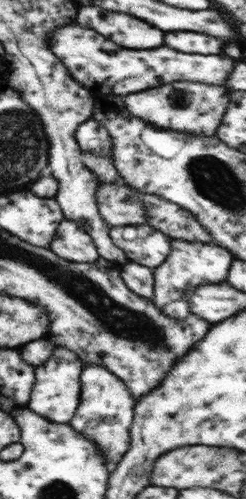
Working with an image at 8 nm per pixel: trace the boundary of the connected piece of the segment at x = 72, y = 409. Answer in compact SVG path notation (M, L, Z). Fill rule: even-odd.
M57 346L53 354L39 366L35 366L35 380L27 408L57 424L68 424L80 405L81 373L83 361L69 349Z

